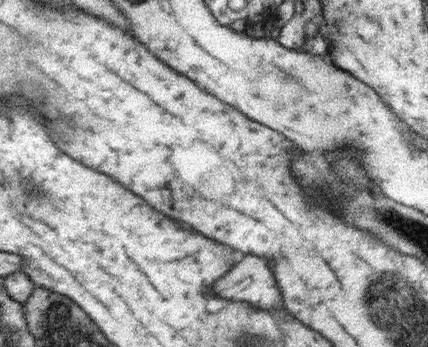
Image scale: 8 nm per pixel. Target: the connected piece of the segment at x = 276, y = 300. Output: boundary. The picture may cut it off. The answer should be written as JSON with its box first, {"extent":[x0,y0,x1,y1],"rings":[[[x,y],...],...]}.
{"extent":[212,254,282,310],"rings":[[[246,254],[238,256],[238,262],[212,284],[212,292],[218,298],[250,302],[260,310],[282,310],[282,296],[276,286],[274,272],[267,258]]]}

